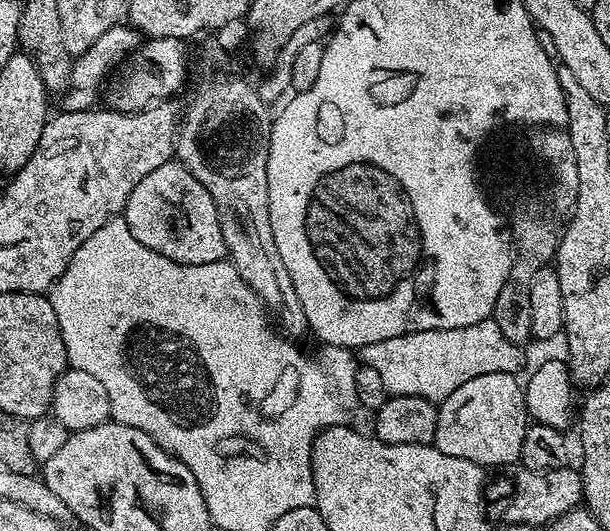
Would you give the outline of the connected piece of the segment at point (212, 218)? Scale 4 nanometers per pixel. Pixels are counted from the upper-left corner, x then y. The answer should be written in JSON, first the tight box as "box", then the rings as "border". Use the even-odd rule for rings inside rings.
{"box":[125,160,225,264],"border":[[[177,160],[153,168],[141,184],[133,188],[127,201],[125,217],[129,232],[161,256],[177,264],[213,264],[224,261],[225,247],[216,204],[209,192]]]}

